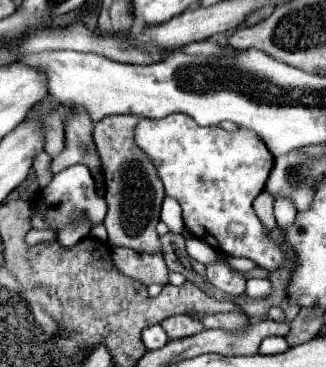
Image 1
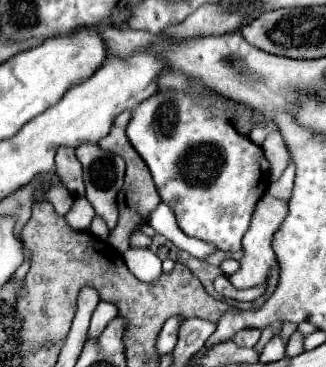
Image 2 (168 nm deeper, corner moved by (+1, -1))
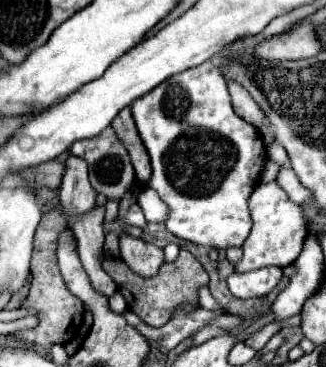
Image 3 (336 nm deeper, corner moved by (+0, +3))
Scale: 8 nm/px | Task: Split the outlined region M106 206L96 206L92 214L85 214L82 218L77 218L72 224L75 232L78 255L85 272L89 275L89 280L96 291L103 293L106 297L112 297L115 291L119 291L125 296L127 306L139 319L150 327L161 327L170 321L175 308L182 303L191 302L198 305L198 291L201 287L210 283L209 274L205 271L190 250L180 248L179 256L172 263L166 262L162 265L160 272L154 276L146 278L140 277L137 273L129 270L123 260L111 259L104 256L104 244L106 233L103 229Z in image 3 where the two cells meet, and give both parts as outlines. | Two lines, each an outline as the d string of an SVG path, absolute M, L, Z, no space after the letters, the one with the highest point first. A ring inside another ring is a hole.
M105 205L96 206L96 210L92 214L85 214L82 218L77 218L76 222L72 224L72 229L76 235L81 264L89 275L93 288L106 297L112 297L112 294L118 290L117 284L102 267L106 239L103 229L105 213Z
M180 248L179 256L172 263L162 265L160 272L146 278L129 270L123 260L111 259L106 256L102 259L102 267L117 284L117 289L125 296L127 306L139 319L150 327L161 327L170 321L175 308L182 303L191 302L198 305L198 291L210 283L209 274L205 271L190 250Z

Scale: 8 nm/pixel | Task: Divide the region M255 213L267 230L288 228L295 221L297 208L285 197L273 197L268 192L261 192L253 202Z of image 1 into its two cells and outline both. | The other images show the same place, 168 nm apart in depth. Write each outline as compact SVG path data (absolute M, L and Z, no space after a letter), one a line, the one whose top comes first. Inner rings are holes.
M261 192L253 202L255 213L261 220L263 226L267 230L272 231L278 228L276 218L274 216L274 197L268 192Z
M274 197L274 216L280 229L288 228L295 221L297 208L285 197Z

